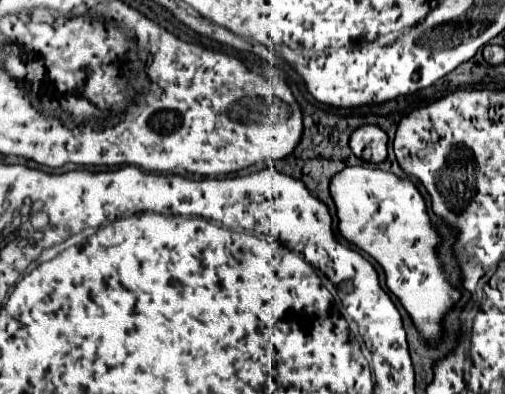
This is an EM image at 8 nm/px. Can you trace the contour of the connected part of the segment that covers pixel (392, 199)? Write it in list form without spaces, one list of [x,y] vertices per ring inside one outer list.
[[[347,167],[331,179],[331,195],[337,205],[341,235],[367,251],[383,267],[387,287],[401,299],[427,343],[435,345],[441,333],[441,319],[449,307],[459,301],[461,293],[453,289],[443,275],[437,257],[441,237],[431,225],[425,201],[417,187],[409,179],[399,179],[387,171]]]

